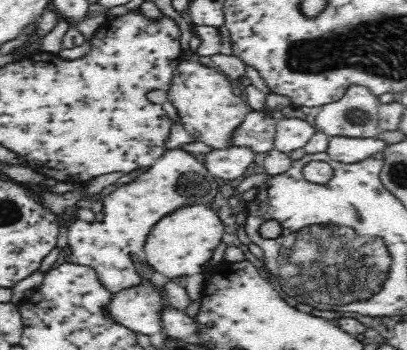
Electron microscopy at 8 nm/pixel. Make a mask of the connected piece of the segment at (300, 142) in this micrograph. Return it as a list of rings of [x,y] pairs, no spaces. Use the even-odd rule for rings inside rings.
[[[284,118],[274,124],[275,149],[289,154],[293,150],[303,148],[317,132],[316,126],[311,126],[305,119]]]

